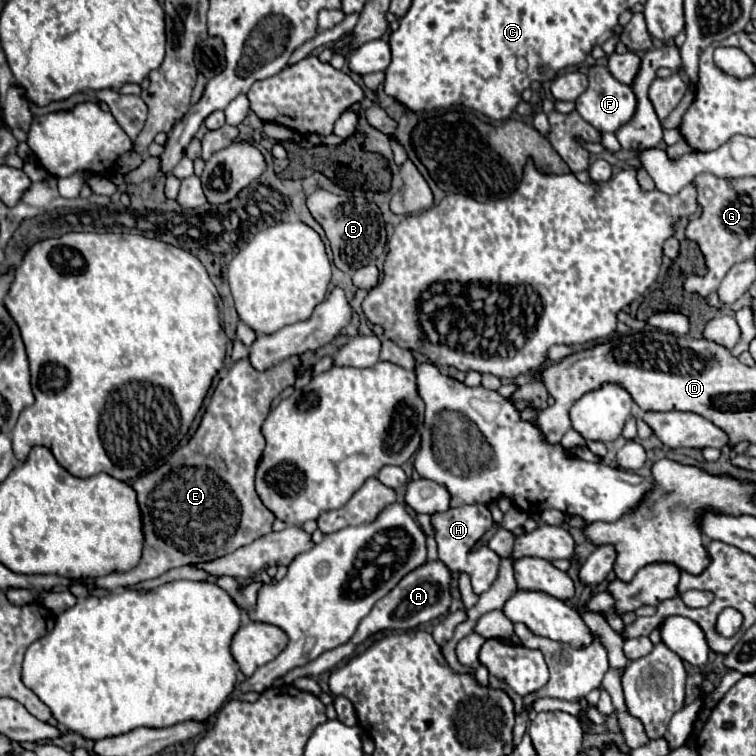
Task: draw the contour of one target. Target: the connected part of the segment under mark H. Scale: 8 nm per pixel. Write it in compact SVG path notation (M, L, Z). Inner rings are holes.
M462 505L456 509L448 509L444 513L432 513L430 523L434 527L440 561L444 561L448 565L448 569L452 569L456 573L468 573L472 579L474 593L482 595L482 587L492 587L498 577L500 557L492 549L474 551L474 545L480 541L480 537L484 537L486 531L492 529L492 525L494 525L490 509L484 505Z

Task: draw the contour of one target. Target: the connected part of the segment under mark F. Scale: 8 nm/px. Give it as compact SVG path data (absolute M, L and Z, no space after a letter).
M594 65L588 69L588 89L576 99L576 111L582 115L598 131L614 133L620 125L624 125L636 111L636 97L632 89L620 81L616 81L604 65Z

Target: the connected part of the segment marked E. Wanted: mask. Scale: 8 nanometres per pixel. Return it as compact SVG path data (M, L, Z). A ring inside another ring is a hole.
M290 357L288 361L282 361L280 365L258 373L252 369L248 359L240 359L234 363L224 379L214 389L214 395L202 415L202 421L192 435L192 439L182 445L178 451L172 453L172 457L158 469L142 475L132 483L134 491L138 493L138 503L142 511L144 521L144 553L138 563L128 573L110 573L106 577L92 579L90 583L94 587L116 591L126 585L134 585L144 579L154 579L166 573L172 567L192 565L192 563L204 563L212 561L216 557L228 555L236 551L238 547L244 547L252 543L254 539L266 535L272 531L272 523L276 515L262 503L260 495L256 493L254 479L256 479L256 467L264 451L264 437L260 433L262 423L266 421L270 413L272 401L290 385L294 385L294 371L298 367L298 357Z

